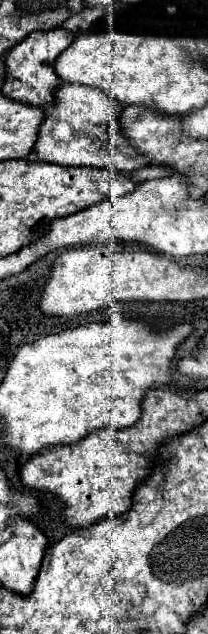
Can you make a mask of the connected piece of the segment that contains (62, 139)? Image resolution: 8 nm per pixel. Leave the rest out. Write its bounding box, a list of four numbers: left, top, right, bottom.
[33,84,151,172]

